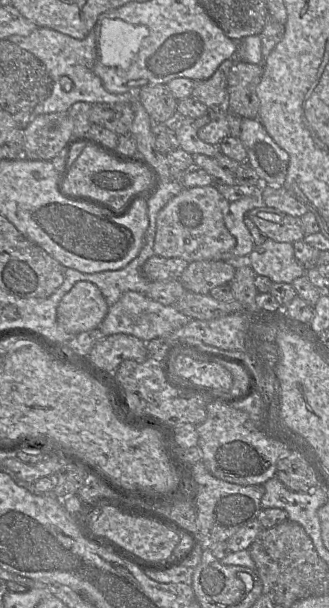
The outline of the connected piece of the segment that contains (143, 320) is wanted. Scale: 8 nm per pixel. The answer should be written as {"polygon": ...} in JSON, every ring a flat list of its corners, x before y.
{"polygon":[[127,291,113,306,109,307,106,317,98,328,105,336,129,334,149,342,159,337,169,337,193,319,178,311,173,305,165,306,144,293]]}

